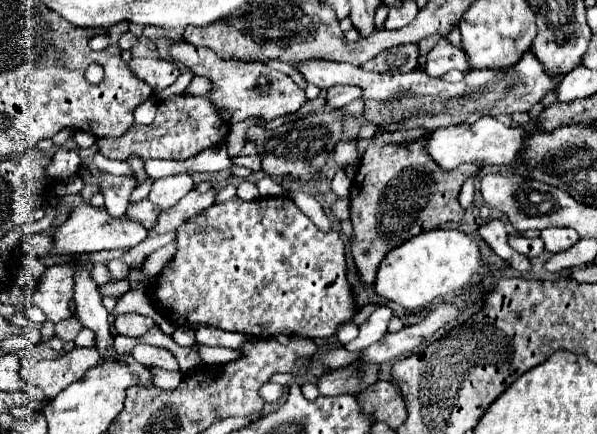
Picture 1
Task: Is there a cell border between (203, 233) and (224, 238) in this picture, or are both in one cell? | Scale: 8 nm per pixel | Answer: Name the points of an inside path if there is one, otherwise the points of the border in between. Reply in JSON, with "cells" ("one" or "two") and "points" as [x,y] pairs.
{"cells":"one","points":[[213,235]]}

